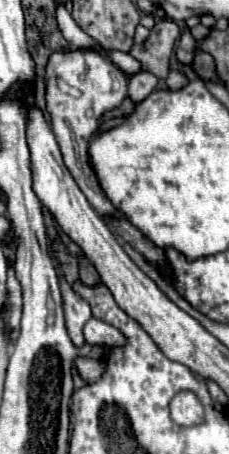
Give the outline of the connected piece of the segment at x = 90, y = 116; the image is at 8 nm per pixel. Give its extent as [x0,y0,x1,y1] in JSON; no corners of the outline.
[46,50,128,216]

